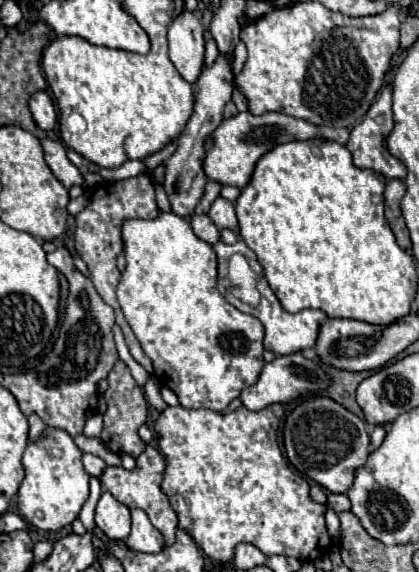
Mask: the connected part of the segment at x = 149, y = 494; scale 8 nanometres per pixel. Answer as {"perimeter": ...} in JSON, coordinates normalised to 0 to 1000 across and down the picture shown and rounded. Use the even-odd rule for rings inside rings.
{"perimeter":[[[348,780],[348,790],[329,797],[325,804],[325,818],[315,825],[296,822],[291,815],[286,818],[253,818],[253,825],[243,829],[239,843],[248,850],[248,857],[258,857],[282,878],[301,881],[305,888],[334,888],[353,899],[353,906],[363,909],[363,916],[387,930],[396,951],[406,955],[415,948],[415,934],[420,934],[420,916],[425,916],[425,906],[420,906],[420,895],[411,892],[396,864],[382,857],[382,846],[387,846],[387,832],[391,832],[391,801],[387,794],[363,783],[363,780]]]}

